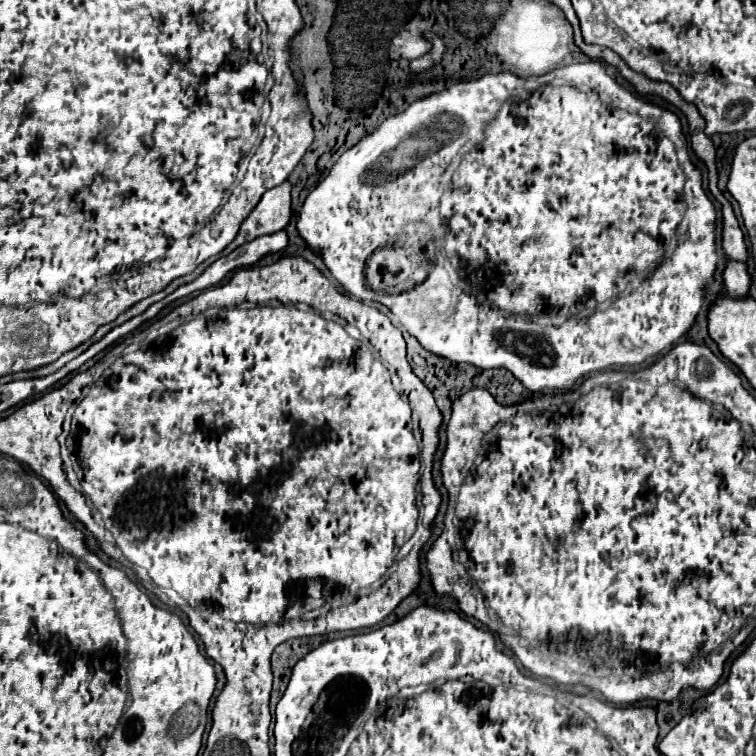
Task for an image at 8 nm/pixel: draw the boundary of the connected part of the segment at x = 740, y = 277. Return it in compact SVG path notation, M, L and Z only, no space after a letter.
M726 257L726 267L722 271L724 287L732 297L744 297L750 289L750 275L746 271L746 265L742 261Z

